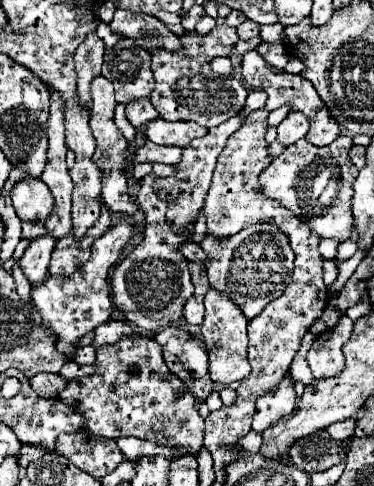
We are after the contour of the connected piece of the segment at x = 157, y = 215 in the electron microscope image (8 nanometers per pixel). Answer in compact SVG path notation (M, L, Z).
M148 173L142 179L136 199L146 215L144 239L120 261L112 277L114 305L126 315L130 323L138 325L150 335L158 333L162 327L176 323L182 317L184 303L192 295L188 259L180 253L180 247L192 241L194 233L174 233L174 225L166 221L166 209L170 201L162 201L158 197L156 189L152 187L156 181L158 177L154 173Z

